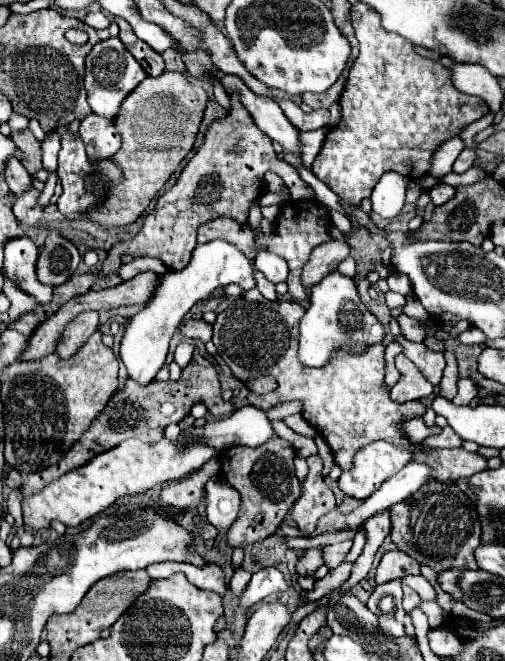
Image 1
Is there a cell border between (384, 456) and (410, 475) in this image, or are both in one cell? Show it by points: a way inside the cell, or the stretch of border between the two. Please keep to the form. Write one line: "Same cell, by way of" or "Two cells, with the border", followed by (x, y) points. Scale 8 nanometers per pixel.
Two cells, with the border (364, 500), (411, 461)

